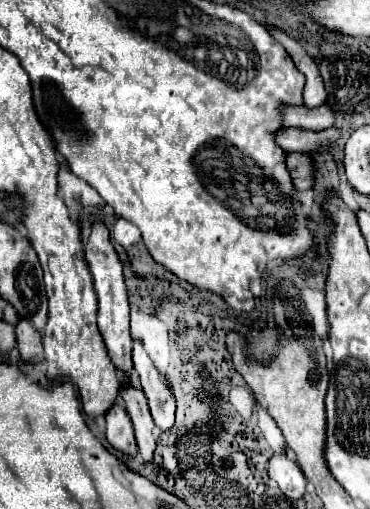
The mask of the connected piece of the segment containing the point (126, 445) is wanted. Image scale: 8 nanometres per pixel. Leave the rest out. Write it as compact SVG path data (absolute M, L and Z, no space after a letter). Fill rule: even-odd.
M112 406L106 414L106 440L120 452L128 456L136 456L136 440L134 440L134 428L130 422L130 416L124 408Z

